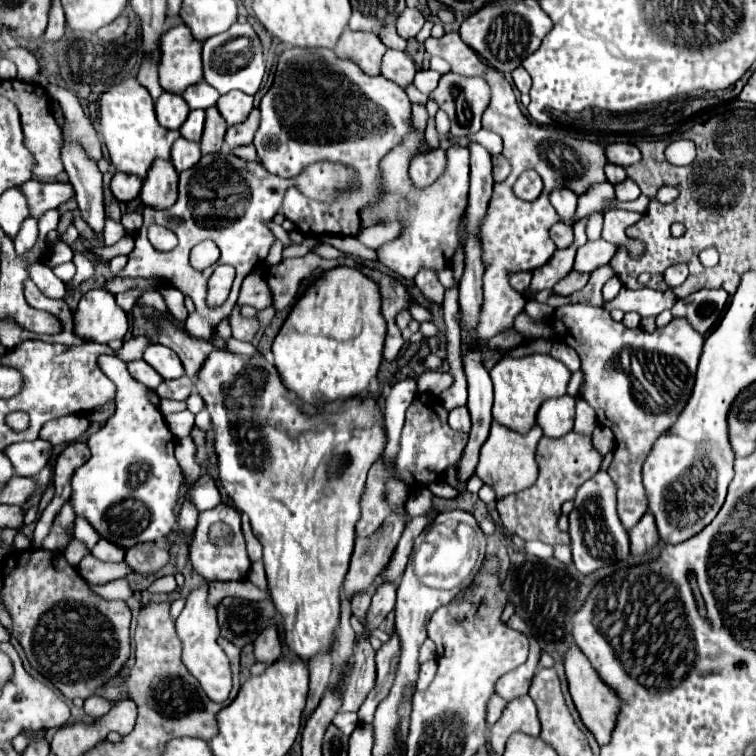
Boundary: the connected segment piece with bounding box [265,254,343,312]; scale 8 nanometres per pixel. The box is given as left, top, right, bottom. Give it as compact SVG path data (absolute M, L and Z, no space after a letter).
M307 254L301 258L283 260L271 268L267 268L265 280L267 280L271 296L273 296L273 308L277 312L289 308L299 294L301 280L311 278L315 270L329 270L337 264L343 264L343 262L327 262L325 258Z

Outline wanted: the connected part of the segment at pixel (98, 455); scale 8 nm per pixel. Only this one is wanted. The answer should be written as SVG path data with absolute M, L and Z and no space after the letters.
M101 356L101 370L113 380L117 392L115 414L99 428L99 432L89 436L91 458L73 476L73 508L77 516L87 516L91 526L101 534L101 538L115 542L121 548L129 548L139 540L161 540L175 526L175 504L179 498L179 488L183 484L183 470L175 460L175 436L165 424L165 418L157 406L149 400L149 388L137 382L123 360L117 356Z

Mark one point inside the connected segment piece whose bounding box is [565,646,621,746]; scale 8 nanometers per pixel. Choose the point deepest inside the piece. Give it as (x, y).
(597, 704)

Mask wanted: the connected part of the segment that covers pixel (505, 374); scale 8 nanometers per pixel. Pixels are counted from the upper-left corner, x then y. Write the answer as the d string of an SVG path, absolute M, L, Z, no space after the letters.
M531 354L525 358L503 358L491 368L489 374L495 390L493 418L519 434L525 434L535 426L537 410L545 400L565 394L567 382L571 378L571 372L559 360L545 354Z

